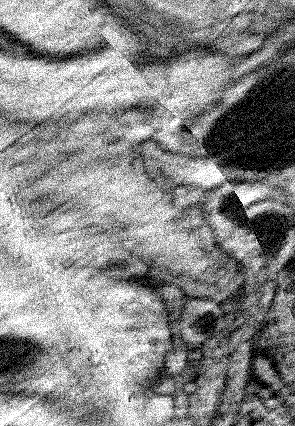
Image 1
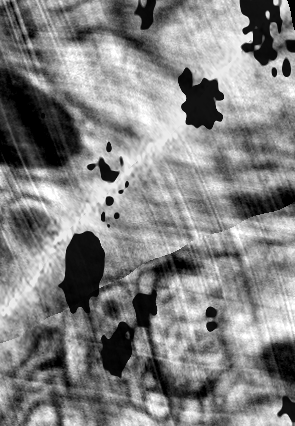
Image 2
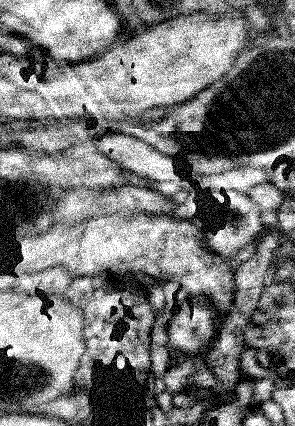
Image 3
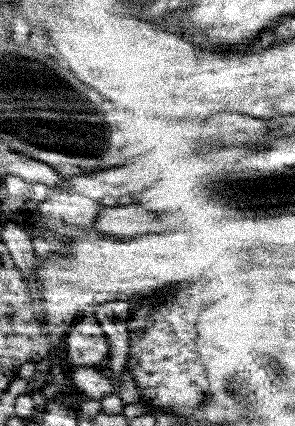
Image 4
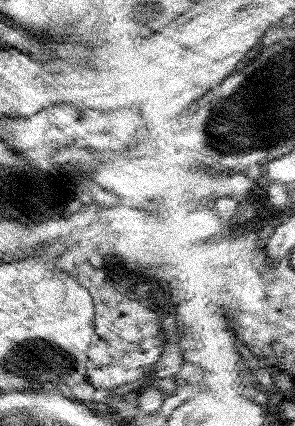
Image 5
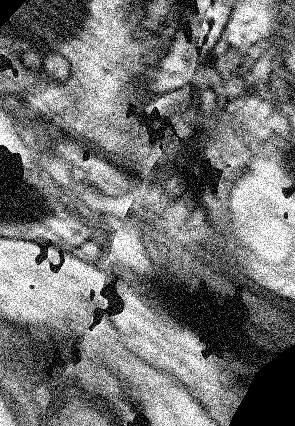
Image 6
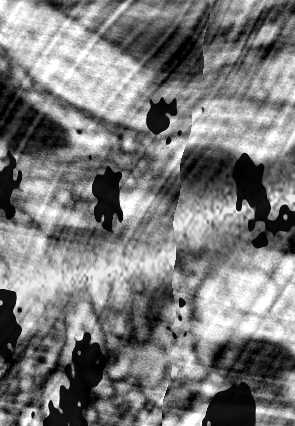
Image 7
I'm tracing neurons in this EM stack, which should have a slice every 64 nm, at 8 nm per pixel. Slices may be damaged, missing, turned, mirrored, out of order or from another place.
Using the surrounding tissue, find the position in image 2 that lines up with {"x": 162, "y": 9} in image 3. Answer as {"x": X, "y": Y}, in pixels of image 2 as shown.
{"x": 123, "y": 23}

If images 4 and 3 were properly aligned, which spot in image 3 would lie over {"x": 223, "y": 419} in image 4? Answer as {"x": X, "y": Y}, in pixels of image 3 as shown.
{"x": 60, "y": 410}

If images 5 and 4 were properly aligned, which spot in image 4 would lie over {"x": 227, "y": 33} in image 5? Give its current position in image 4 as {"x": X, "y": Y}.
{"x": 80, "y": 41}

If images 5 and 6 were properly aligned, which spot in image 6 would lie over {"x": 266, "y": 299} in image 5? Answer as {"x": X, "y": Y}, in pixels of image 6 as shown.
{"x": 107, "y": 70}

